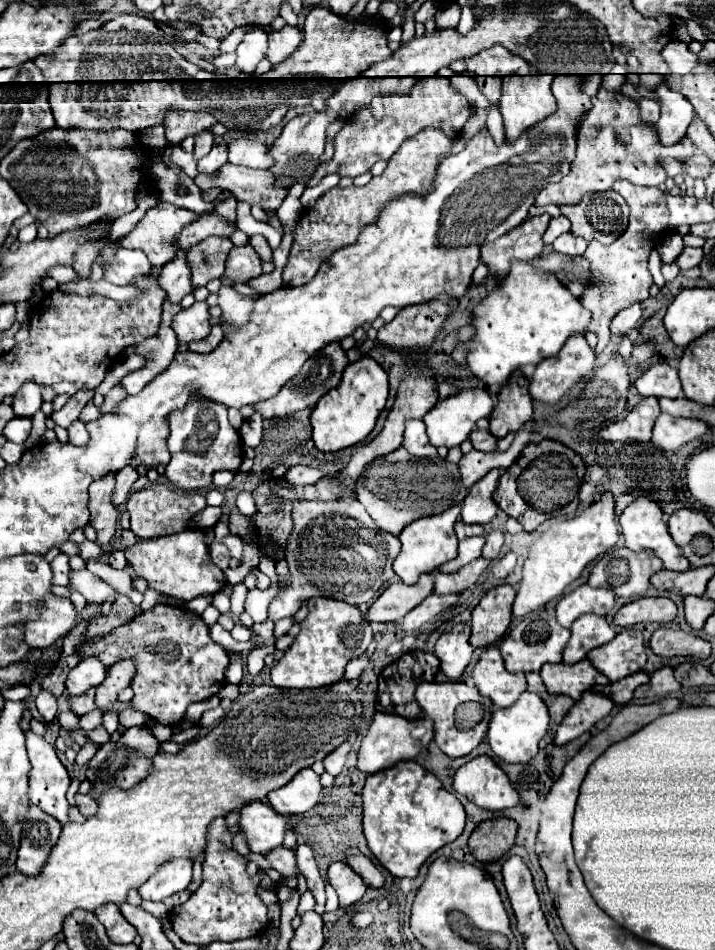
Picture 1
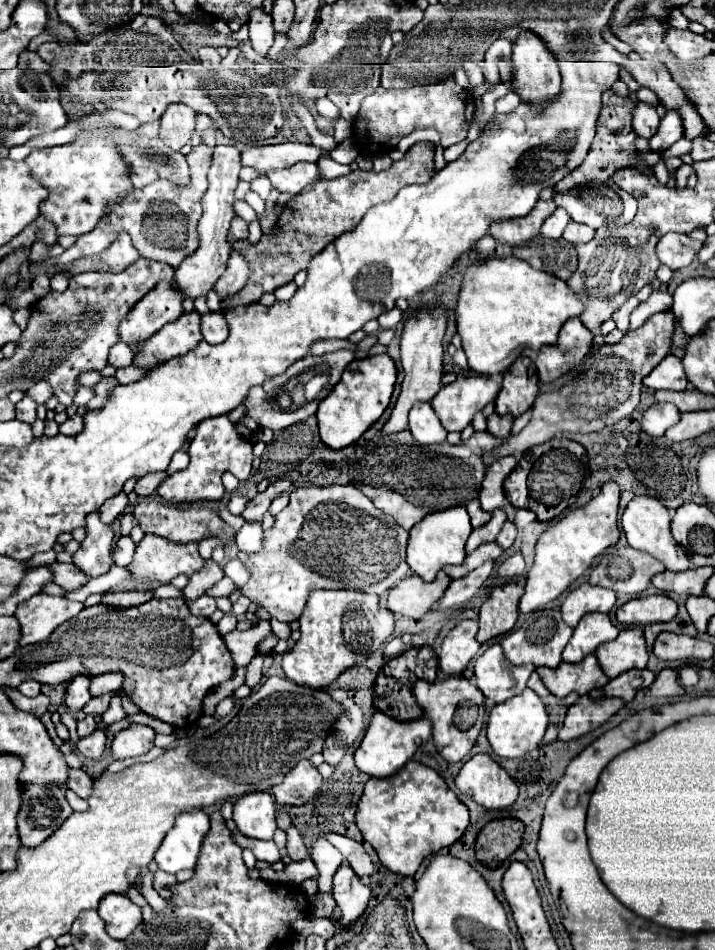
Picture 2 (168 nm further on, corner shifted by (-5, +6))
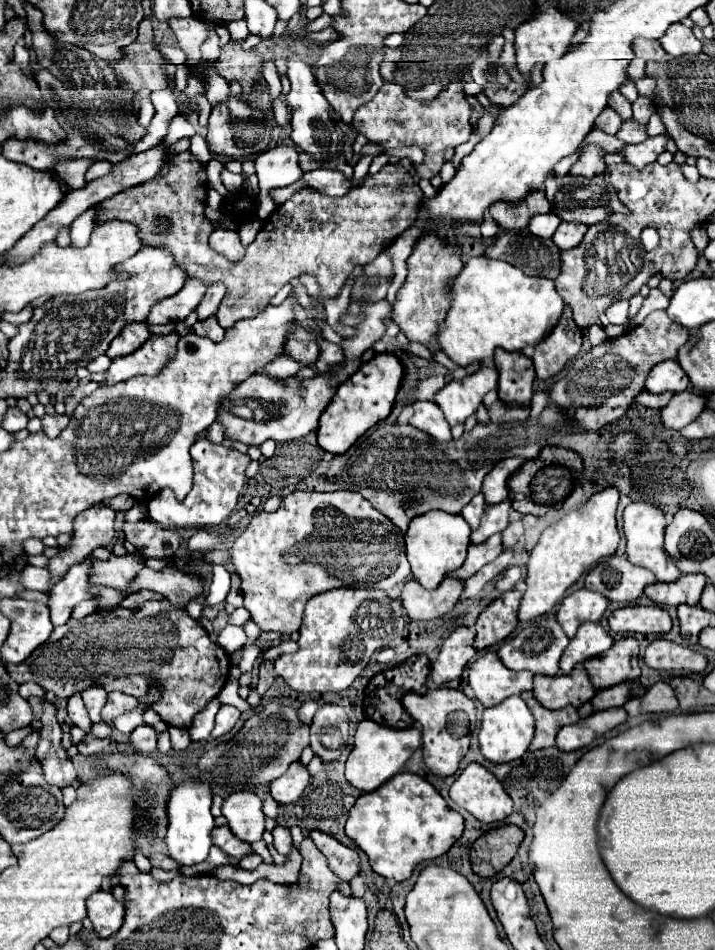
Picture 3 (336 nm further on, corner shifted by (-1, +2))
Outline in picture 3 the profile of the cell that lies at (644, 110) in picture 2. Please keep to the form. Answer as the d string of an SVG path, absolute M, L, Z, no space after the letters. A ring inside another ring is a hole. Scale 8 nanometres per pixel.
M630 118L630 120L626 120L622 124L622 128L620 128L620 132L616 136L620 140L624 140L626 144L640 144L640 142L644 142L648 138L648 132L646 132L644 124L640 124L634 118Z

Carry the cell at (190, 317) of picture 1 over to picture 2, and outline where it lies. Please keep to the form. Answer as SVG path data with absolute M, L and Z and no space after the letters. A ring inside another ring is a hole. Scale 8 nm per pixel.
M194 310L180 316L176 322L166 324L160 332L148 338L140 352L134 354L134 366L152 370L162 362L190 352L202 340L200 334L200 314Z

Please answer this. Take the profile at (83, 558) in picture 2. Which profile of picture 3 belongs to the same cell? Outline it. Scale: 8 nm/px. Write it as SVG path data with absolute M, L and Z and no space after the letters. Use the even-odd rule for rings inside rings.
M88 556L84 562L70 566L64 578L50 590L50 620L54 626L66 624L74 606L86 598L92 598L92 590L98 584L90 582L92 572L92 558Z

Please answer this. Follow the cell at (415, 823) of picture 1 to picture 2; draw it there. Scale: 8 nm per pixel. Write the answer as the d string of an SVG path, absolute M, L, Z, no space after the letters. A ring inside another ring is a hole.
M410 760L392 778L370 778L366 782L356 810L356 826L364 840L372 844L384 868L400 876L414 876L426 856L438 852L440 848L452 846L464 834L468 826L468 808L456 798L456 794L448 788L444 778L438 776L436 770Z

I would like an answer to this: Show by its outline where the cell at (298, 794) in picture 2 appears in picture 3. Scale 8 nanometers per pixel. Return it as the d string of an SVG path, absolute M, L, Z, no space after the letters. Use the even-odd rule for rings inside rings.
M292 762L288 772L284 776L276 778L270 784L272 798L278 804L292 804L292 802L296 802L302 796L302 792L306 790L308 780L310 780L310 774L308 774L306 766L302 766L300 762Z

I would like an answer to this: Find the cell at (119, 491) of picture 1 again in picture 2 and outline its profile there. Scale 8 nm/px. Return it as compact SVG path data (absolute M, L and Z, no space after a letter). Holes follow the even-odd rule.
M118 494L118 496L108 498L108 500L106 500L106 502L100 506L100 510L98 510L100 520L102 520L104 524L112 524L112 522L114 522L118 516L122 516L122 514L124 514L126 504L128 504L126 494Z

